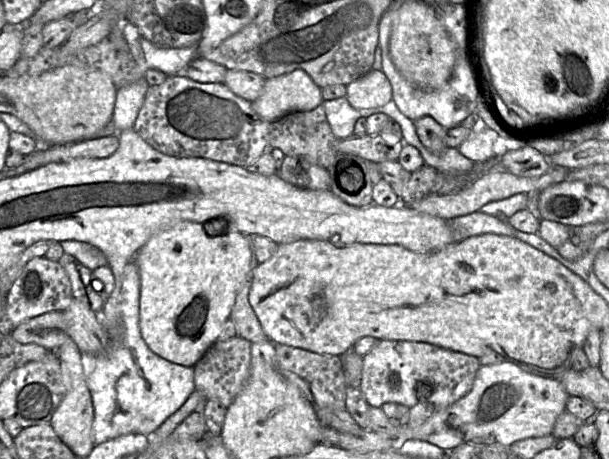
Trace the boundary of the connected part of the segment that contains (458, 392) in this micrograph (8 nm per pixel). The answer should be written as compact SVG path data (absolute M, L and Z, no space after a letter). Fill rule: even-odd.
M378 340L363 355L363 369L359 390L371 407L388 402L409 408L418 403L443 410L465 396L471 389L480 367L479 358L441 348L425 342L406 340Z

